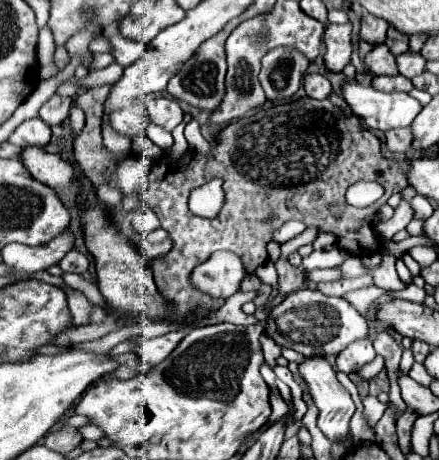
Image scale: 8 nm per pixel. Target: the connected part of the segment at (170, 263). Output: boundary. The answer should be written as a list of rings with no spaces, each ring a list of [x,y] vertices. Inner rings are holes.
[[[331,93],[327,99],[321,99],[321,101],[311,99],[311,97],[301,97],[297,101],[275,105],[271,109],[259,109],[255,115],[243,117],[223,127],[217,133],[215,147],[211,147],[209,153],[185,151],[179,159],[171,159],[165,155],[147,173],[147,189],[139,193],[139,197],[143,203],[147,203],[155,211],[155,215],[161,221],[161,227],[169,233],[173,241],[171,251],[151,263],[155,283],[159,291],[167,295],[167,299],[173,299],[173,303],[177,303],[177,315],[189,315],[193,307],[201,307],[202,315],[219,309],[225,300],[197,293],[197,289],[189,281],[189,271],[193,271],[197,263],[203,263],[205,259],[209,259],[209,255],[213,255],[215,251],[223,249],[223,251],[241,255],[245,269],[253,273],[259,265],[263,265],[259,263],[259,247],[265,249],[267,243],[273,241],[271,237],[259,239],[259,233],[271,231],[269,227],[265,227],[265,219],[269,219],[269,215],[277,215],[277,223],[273,223],[275,227],[281,227],[289,219],[299,219],[307,225],[317,225],[323,231],[331,231],[337,237],[337,245],[349,251],[351,255],[359,257],[363,253],[375,251],[379,247],[375,229],[365,225],[363,217],[377,213],[379,211],[377,203],[385,203],[393,193],[399,193],[401,189],[409,185],[405,177],[407,167],[409,163],[383,159],[381,149],[379,149],[379,139],[365,127],[365,123],[351,111],[345,99],[337,93]],[[215,177],[223,179],[223,189],[225,189],[225,205],[221,213],[215,219],[193,215],[187,207],[189,193],[195,187]],[[355,181],[377,181],[385,187],[385,195],[377,203],[373,203],[369,209],[355,209],[347,205],[345,201],[345,191]]]

